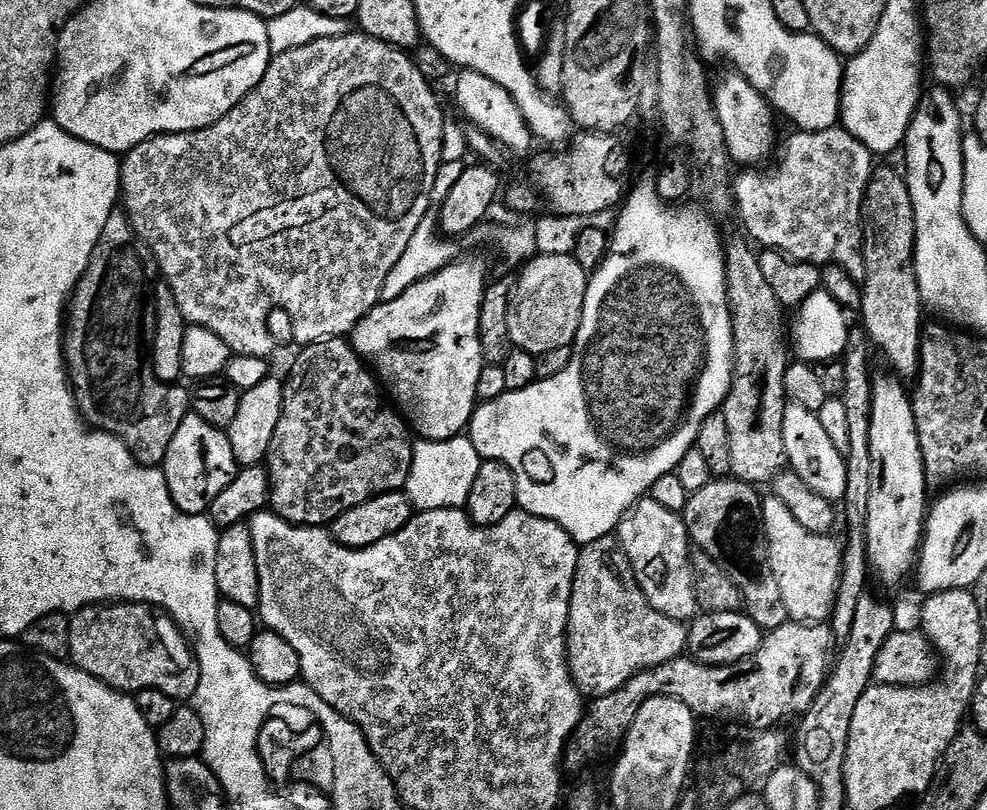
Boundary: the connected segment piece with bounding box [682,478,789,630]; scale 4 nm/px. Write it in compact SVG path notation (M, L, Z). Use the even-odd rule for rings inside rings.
M713 478L709 484L702 486L702 490L691 493L688 505L684 508L682 519L688 531L689 541L696 544L709 556L711 563L719 571L724 572L739 586L744 597L743 607L746 615L761 628L771 630L789 623L786 602L782 602L782 590L778 590L778 582L772 573L772 567L768 561L768 535L764 532L764 519L762 518L762 496L753 485L744 484L735 478Z

